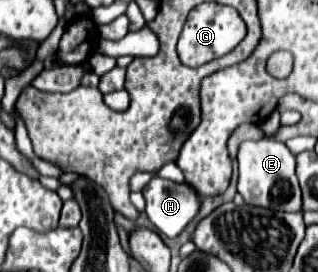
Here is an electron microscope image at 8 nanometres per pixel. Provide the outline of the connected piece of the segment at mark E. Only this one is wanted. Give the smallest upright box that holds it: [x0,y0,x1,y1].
[238,139,302,211]

